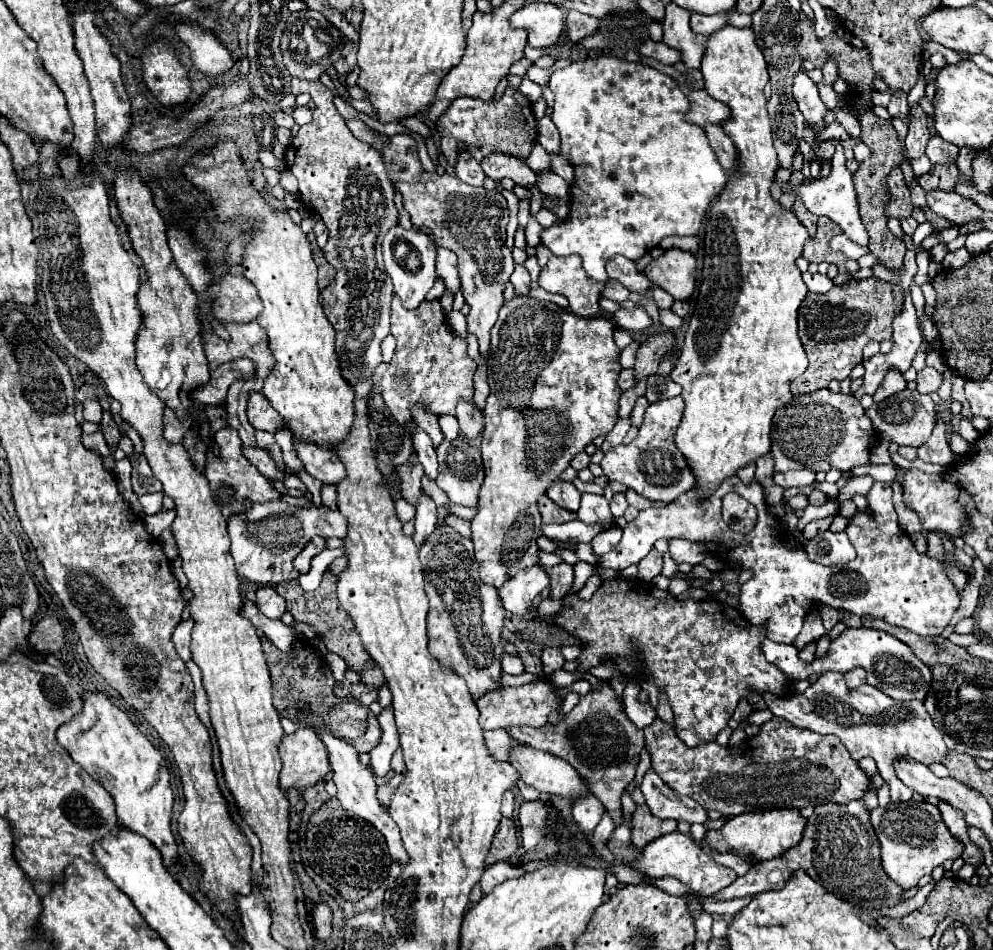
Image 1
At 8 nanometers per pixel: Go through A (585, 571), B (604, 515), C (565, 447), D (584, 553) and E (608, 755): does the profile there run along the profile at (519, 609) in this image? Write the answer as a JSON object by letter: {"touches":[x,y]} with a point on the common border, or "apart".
{"A":"apart","B":"apart","C":{"touches":[516,572]},"D":"apart","E":"apart"}

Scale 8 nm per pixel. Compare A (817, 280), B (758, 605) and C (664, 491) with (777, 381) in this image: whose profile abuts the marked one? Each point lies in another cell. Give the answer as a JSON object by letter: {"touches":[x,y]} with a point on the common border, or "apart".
{"A":{"touches":[804,282]},"B":{"touches":[715,489]},"C":{"touches":[679,447]}}

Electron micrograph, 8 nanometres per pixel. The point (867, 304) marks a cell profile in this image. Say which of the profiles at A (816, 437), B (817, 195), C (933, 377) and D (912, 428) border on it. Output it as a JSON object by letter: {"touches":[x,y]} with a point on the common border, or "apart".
{"A":{"touches":[809,391]},"B":"apart","C":"apart","D":"apart"}

